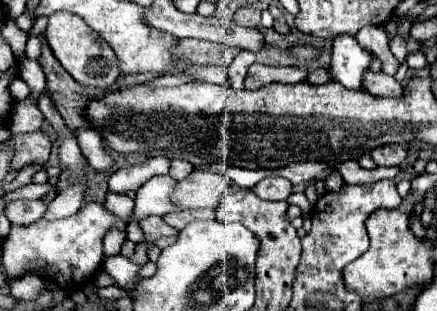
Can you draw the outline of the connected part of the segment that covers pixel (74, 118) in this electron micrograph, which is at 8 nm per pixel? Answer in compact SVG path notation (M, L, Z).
M44 33L38 35L42 41L42 55L38 59L40 67L44 69L46 75L46 89L50 101L56 105L58 113L64 117L66 125L70 129L86 129L86 121L82 121L82 105L90 101L90 97L102 97L102 93L110 89L92 89L82 83L78 83L66 69L58 63L58 59L52 55Z

